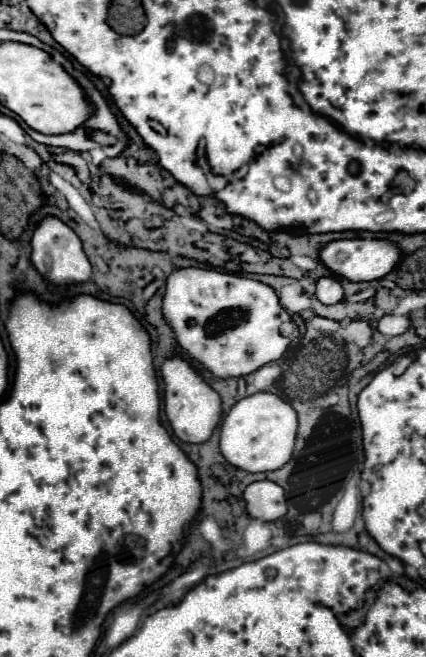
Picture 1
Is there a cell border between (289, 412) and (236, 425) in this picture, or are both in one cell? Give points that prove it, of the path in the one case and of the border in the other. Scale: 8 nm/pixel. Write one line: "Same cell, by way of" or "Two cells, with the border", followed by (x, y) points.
Same cell, by way of (252, 415), (238, 428)

